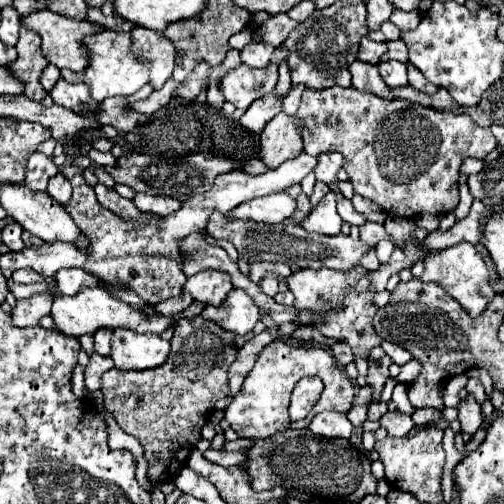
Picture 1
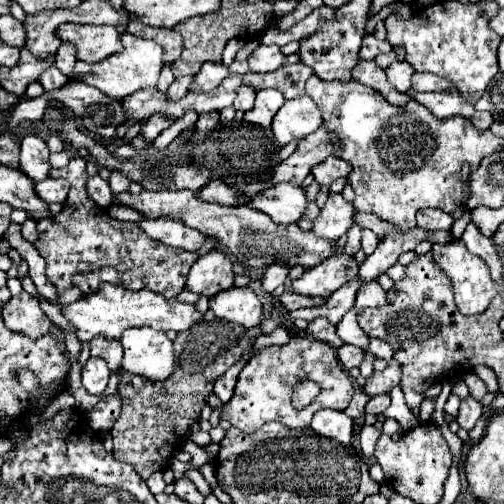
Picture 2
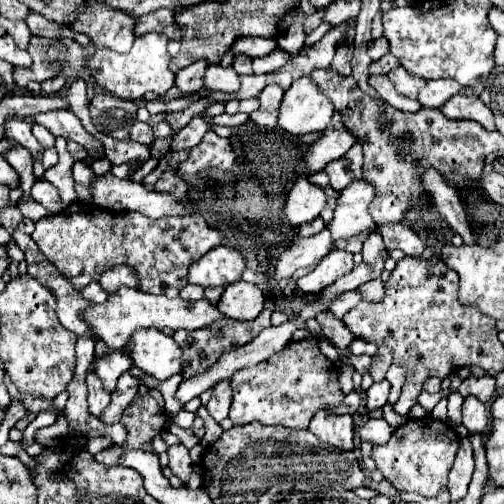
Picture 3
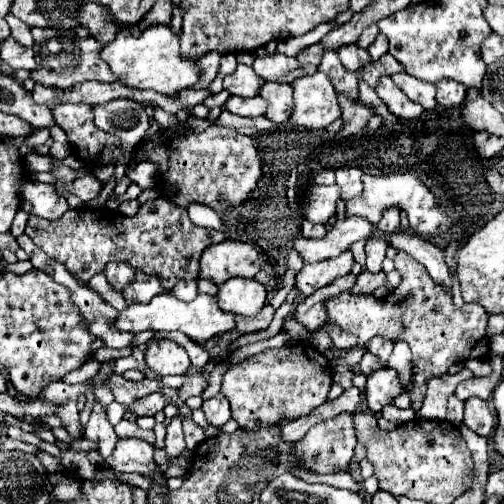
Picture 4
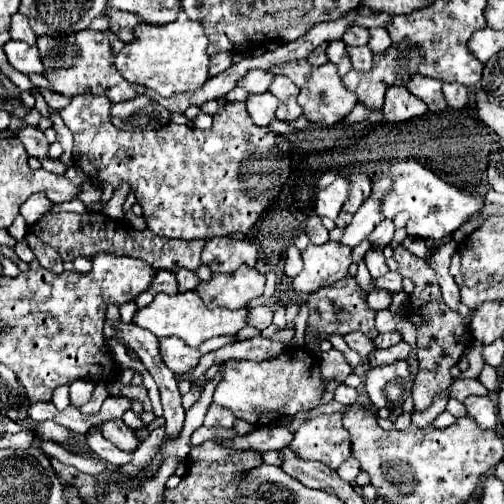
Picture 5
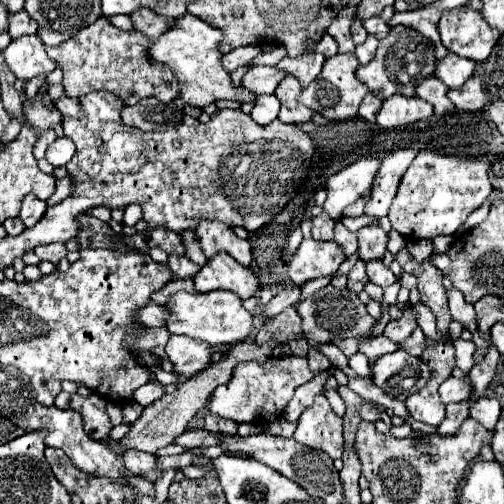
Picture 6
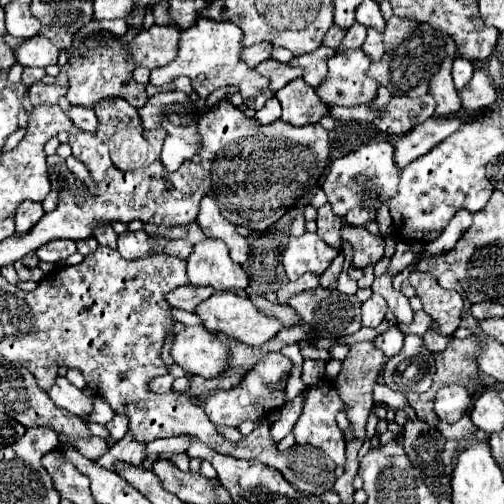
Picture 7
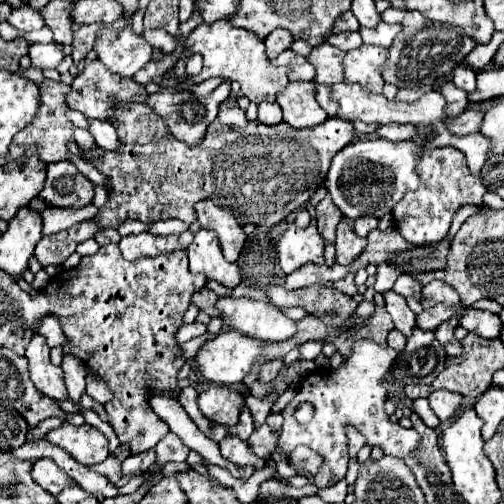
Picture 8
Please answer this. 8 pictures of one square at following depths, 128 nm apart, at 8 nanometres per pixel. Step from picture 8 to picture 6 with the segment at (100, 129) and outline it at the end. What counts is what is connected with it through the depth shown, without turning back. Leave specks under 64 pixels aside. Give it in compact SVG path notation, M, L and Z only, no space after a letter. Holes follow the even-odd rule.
M60 98L54 102L54 106L62 112L62 116L72 116L72 118L80 118L84 114L84 110L80 108L80 102L76 98Z

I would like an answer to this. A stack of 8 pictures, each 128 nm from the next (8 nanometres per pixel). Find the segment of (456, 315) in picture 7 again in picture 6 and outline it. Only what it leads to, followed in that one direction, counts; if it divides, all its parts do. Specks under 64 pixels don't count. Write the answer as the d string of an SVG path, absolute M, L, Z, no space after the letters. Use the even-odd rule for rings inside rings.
M402 248L394 260L398 264L402 264L402 268L410 274L414 274L418 278L418 292L420 292L420 302L426 304L434 314L436 314L436 322L438 322L438 330L442 334L448 334L448 326L452 322L450 312L448 312L448 296L446 290L442 286L442 272L432 266L430 260L418 264L414 262L414 258L410 256L410 252L406 248Z

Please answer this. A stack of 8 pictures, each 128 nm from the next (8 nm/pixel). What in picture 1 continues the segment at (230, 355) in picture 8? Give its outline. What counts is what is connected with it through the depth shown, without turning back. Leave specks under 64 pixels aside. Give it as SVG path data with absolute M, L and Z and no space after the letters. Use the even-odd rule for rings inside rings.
M114 330L112 360L120 370L150 370L166 362L170 342L158 334L138 334L132 330Z

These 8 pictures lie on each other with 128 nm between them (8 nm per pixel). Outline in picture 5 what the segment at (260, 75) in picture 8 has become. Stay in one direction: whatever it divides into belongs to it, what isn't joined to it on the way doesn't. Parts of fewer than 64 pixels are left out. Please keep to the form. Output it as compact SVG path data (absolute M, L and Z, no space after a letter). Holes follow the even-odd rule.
M180 12L174 22L164 26L140 24L136 28L136 40L126 44L126 48L114 58L114 64L128 82L152 88L160 96L184 94L202 88L210 78L210 56L206 54L206 48L208 36L204 34L202 24L190 20L186 12Z

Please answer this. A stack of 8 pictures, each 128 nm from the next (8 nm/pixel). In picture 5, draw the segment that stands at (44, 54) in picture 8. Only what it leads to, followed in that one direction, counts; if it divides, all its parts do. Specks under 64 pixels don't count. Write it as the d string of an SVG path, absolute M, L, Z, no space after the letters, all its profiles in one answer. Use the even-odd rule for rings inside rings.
M10 40L10 42L4 44L4 52L8 56L8 64L12 68L20 70L22 74L26 74L26 76L30 76L30 74L44 74L42 56L40 56L36 46L28 46L24 42ZM49 108L49 113L53 123L53 128L56 132L56 141L59 142L63 147L63 155L61 155L60 160L65 164L66 167L73 166L74 162L72 162L72 133L65 126L57 110Z

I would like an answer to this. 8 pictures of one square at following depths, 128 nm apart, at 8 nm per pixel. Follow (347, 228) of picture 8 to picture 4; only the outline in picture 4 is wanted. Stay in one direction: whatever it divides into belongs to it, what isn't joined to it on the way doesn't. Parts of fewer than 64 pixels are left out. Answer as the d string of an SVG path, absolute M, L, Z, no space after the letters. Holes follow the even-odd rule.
M390 208L390 210L384 212L384 216L382 216L382 220L378 222L376 230L378 230L380 234L388 236L388 234L392 234L392 232L398 230L398 224L400 224L400 210L398 210L398 208Z

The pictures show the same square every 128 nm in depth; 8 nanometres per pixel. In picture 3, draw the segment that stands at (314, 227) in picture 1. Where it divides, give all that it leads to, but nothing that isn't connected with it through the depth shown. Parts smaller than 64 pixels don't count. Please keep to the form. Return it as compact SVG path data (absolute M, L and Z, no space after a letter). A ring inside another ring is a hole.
M356 180L344 192L340 192L334 218L328 224L332 238L346 238L360 232L372 232L376 222L368 212L368 204L376 196L376 188L366 180Z

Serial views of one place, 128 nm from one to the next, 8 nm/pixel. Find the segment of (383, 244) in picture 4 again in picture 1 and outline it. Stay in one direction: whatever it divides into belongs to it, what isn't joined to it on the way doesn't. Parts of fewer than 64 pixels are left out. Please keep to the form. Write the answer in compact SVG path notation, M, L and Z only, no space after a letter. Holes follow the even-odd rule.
M366 222L364 226L360 226L360 240L368 242L368 246L376 246L378 240L386 240L386 238L388 238L388 234L382 224Z

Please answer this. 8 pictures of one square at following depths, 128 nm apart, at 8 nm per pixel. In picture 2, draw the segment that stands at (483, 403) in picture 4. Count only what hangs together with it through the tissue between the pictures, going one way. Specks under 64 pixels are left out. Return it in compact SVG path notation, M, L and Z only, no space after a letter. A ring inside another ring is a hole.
M468 396L468 398L464 398L462 404L460 404L460 414L458 414L456 420L458 420L458 424L460 424L464 430L472 430L474 424L476 424L476 420L482 416L482 412L484 412L482 404L480 404L478 400L472 400L472 396Z

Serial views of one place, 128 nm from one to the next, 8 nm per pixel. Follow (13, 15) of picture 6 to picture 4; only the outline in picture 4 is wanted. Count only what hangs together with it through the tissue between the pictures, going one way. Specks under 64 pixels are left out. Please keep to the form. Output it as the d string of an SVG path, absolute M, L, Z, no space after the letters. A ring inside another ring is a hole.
M8 14L6 16L6 22L10 24L10 30L12 30L12 38L18 40L22 46L32 46L34 44L34 38L32 38L32 32L30 32L30 26L24 24L22 20L18 20L16 16Z

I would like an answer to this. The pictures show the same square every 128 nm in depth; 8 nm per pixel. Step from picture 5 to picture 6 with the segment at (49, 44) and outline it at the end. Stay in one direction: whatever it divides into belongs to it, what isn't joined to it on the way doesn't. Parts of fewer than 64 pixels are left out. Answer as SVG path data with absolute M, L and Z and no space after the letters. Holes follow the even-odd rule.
M102 16L100 20L96 20L96 24L90 24L88 28L72 36L72 40L66 40L56 48L46 48L46 52L62 68L62 86L66 96L70 98L108 90L120 96L128 106L134 106L148 96L158 96L164 102L176 100L180 94L176 78L166 64L152 64L152 60L148 60L148 44L152 44L152 38L136 30L124 32L112 26L106 16Z

